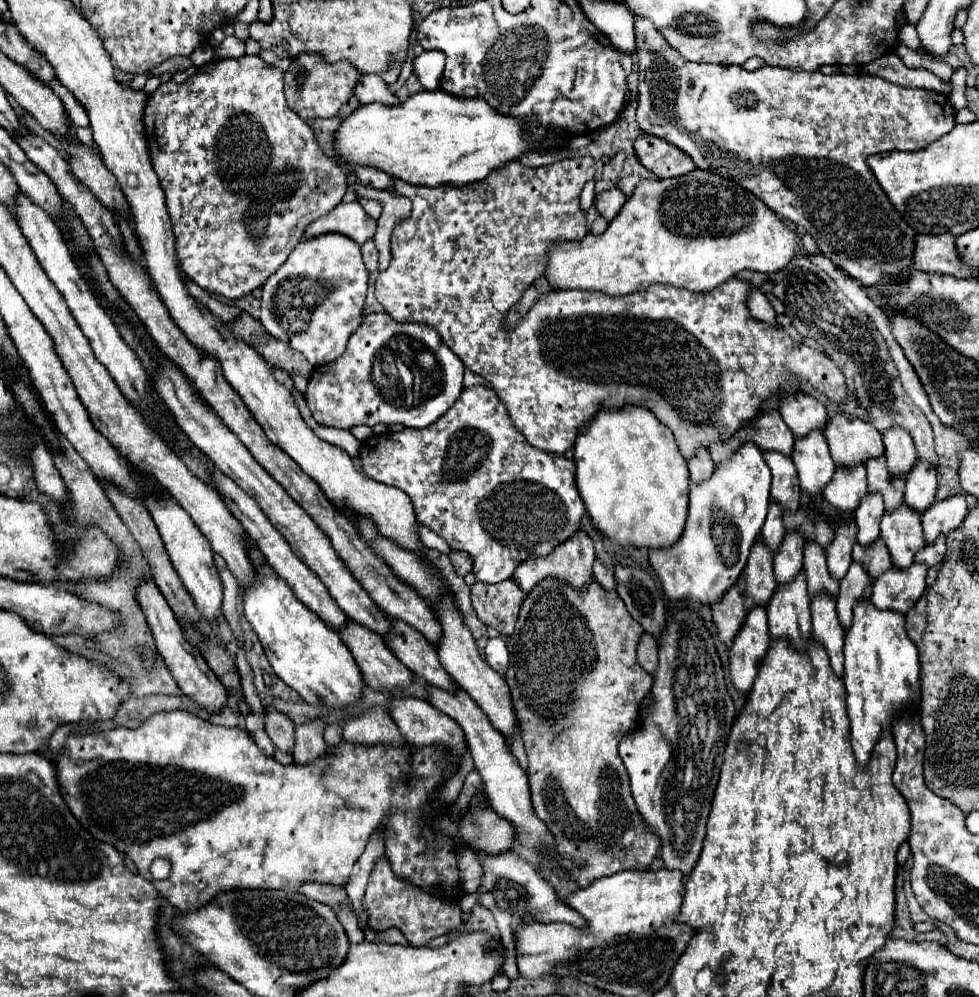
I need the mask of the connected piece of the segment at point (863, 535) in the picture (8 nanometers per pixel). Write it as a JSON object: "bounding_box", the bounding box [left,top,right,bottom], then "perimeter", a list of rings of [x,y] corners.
{"bounding_box":[855,493,885,545],"perimeter":[[[867,493],[863,501],[855,509],[855,521],[857,521],[857,541],[861,545],[869,545],[879,537],[879,523],[885,513],[883,497],[881,493]]]}

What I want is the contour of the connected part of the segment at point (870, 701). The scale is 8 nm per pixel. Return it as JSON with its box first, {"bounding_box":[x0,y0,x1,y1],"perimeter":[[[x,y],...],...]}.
{"bounding_box":[845,601,919,763],"perimeter":[[[857,601],[853,621],[845,637],[845,693],[847,715],[851,721],[851,743],[859,763],[867,763],[883,729],[891,727],[893,717],[907,705],[919,703],[919,657],[915,643],[907,637],[905,615],[877,609],[871,601]]]}

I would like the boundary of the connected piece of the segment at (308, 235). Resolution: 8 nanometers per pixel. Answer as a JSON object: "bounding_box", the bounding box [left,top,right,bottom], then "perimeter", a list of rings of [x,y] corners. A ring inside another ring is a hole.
{"bounding_box":[301,201,377,245],"perimeter":[[[353,201],[353,203],[341,203],[331,213],[309,223],[301,239],[313,239],[325,233],[343,233],[355,243],[363,245],[367,239],[373,239],[375,229],[377,221],[369,217],[357,201]]]}

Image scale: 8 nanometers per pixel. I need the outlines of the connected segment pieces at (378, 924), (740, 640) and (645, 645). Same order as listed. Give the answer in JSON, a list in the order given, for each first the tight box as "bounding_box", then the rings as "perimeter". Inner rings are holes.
[{"bounding_box":[363,857,461,947],"perimeter":[[[385,857],[379,859],[379,865],[375,865],[371,873],[371,879],[363,895],[363,907],[367,911],[369,925],[373,931],[385,931],[389,927],[397,927],[413,947],[425,947],[431,939],[447,935],[449,931],[461,925],[461,907],[457,903],[423,893],[409,881],[397,879]]]},{"bounding_box":[729,605,771,693],"perimeter":[[[757,605],[747,613],[747,619],[735,635],[729,651],[731,679],[739,691],[749,693],[769,645],[771,637],[767,627],[767,613],[763,605]]]},{"bounding_box":[637,633,657,673],"perimeter":[[[643,633],[637,645],[637,661],[641,663],[641,669],[645,669],[647,673],[653,673],[655,669],[655,651],[657,651],[657,639],[651,637],[651,633]]]}]

